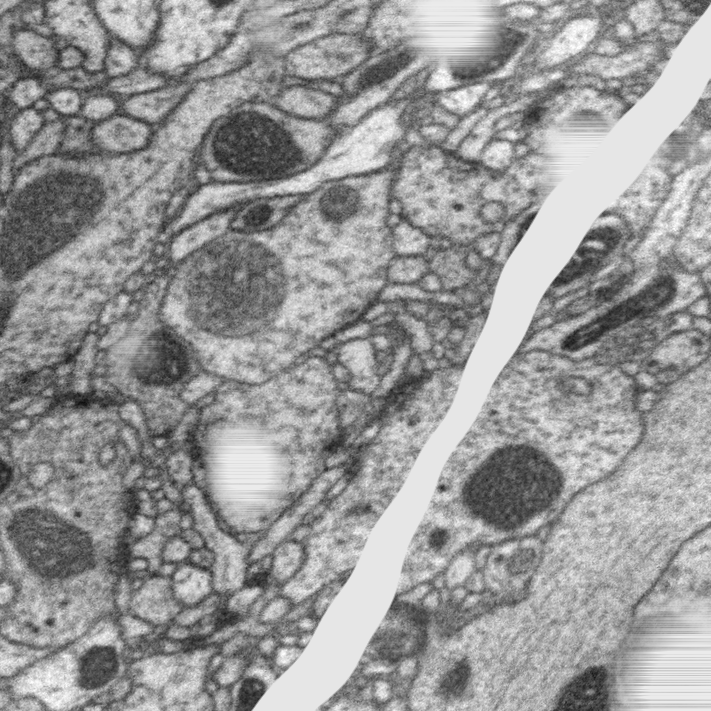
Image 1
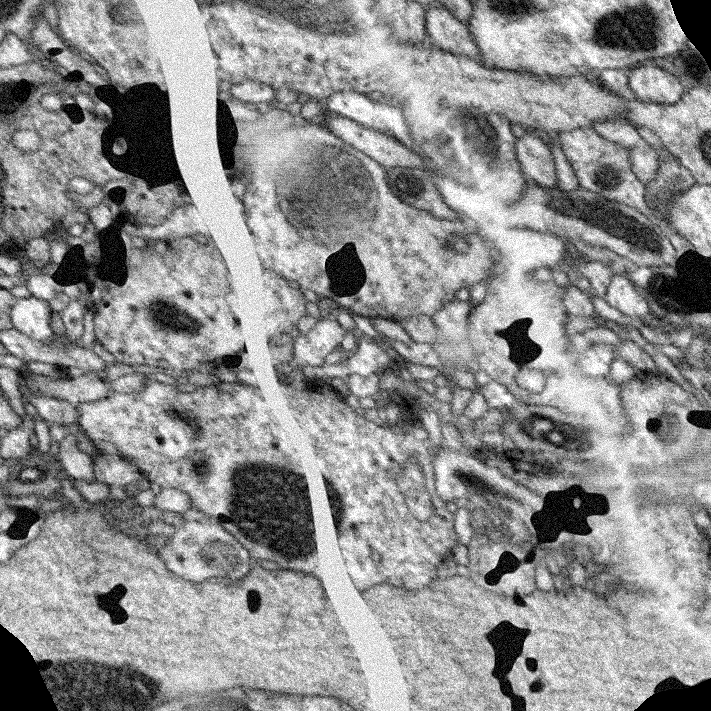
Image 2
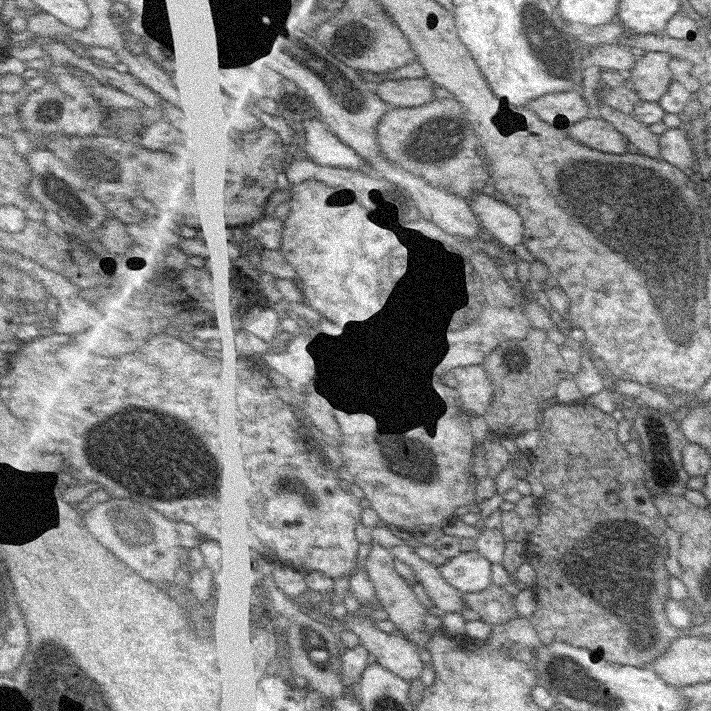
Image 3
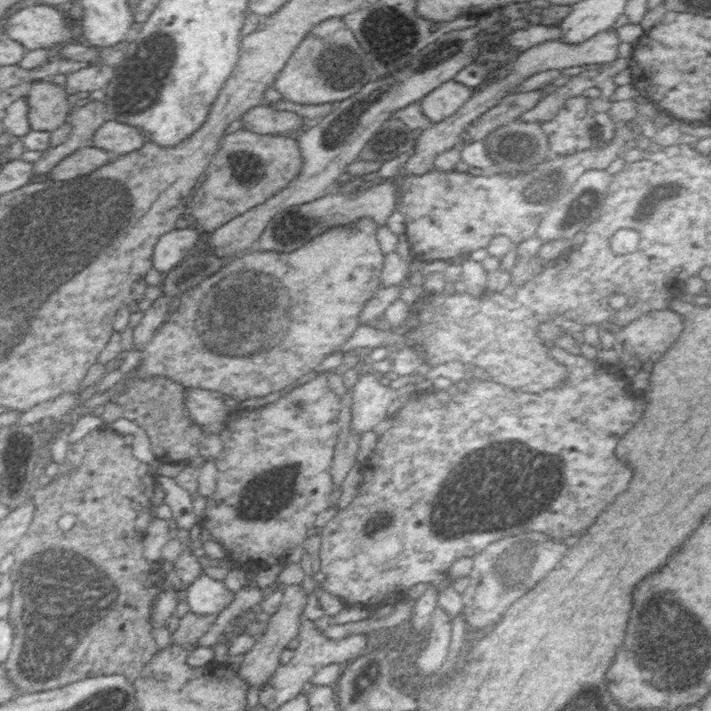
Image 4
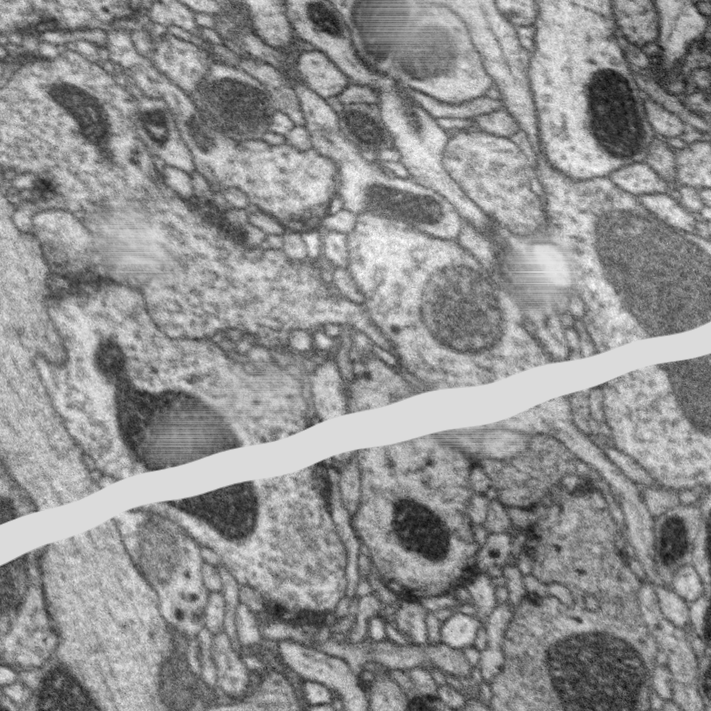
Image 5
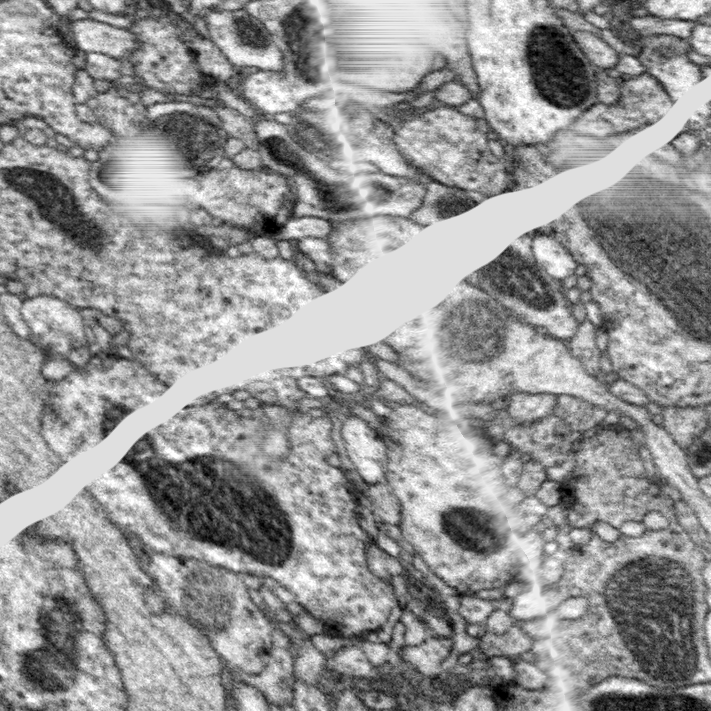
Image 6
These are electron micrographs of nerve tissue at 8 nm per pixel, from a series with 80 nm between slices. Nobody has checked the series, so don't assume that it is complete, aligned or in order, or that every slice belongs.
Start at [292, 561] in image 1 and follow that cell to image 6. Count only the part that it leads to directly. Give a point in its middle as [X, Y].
[478, 705]

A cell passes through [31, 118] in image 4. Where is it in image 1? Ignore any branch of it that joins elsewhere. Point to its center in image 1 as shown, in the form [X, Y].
[39, 55]

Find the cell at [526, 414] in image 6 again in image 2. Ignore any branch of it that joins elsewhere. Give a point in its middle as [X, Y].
[189, 219]

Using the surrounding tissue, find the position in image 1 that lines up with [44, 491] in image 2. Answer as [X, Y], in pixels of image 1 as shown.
[386, 683]

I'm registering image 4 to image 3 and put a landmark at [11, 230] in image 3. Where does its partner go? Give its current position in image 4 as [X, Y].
[620, 255]

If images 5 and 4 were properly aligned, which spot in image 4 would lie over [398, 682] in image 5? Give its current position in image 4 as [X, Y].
[251, 652]

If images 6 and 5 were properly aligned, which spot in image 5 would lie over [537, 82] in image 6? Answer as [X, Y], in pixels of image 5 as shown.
[591, 127]

